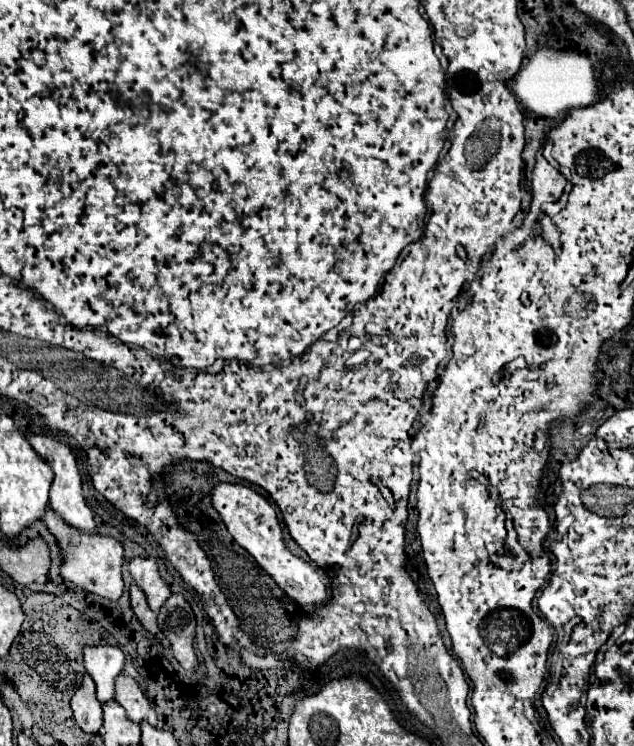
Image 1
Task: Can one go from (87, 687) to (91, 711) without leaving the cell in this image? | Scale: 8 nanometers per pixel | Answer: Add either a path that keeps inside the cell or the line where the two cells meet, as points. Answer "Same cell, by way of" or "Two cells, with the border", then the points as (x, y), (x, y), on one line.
Same cell, by way of (89, 699)

